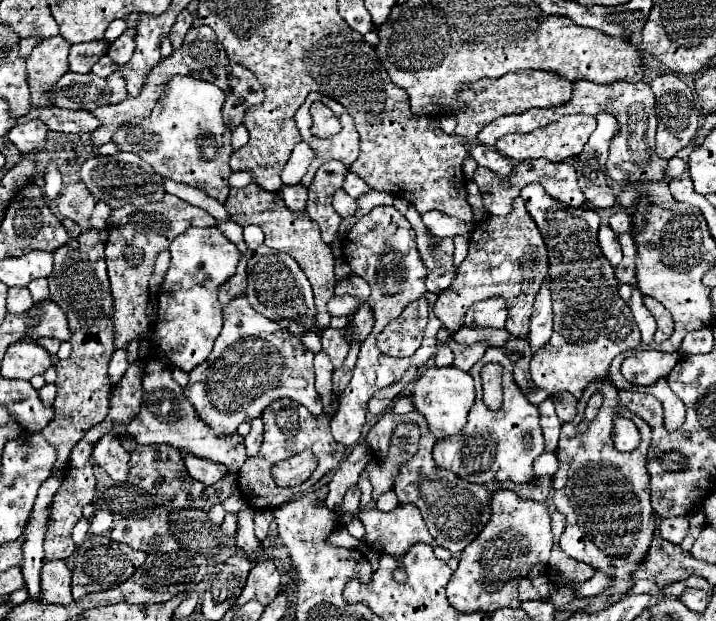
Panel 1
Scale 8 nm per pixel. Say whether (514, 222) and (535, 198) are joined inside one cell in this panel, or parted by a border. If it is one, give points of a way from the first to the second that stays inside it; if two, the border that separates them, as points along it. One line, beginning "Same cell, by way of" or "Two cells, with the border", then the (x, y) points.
Two cells, with the border (520, 195), (521, 199), (524, 199), (526, 210), (536, 221), (536, 226), (539, 228), (540, 234), (544, 239), (549, 260), (548, 278)

